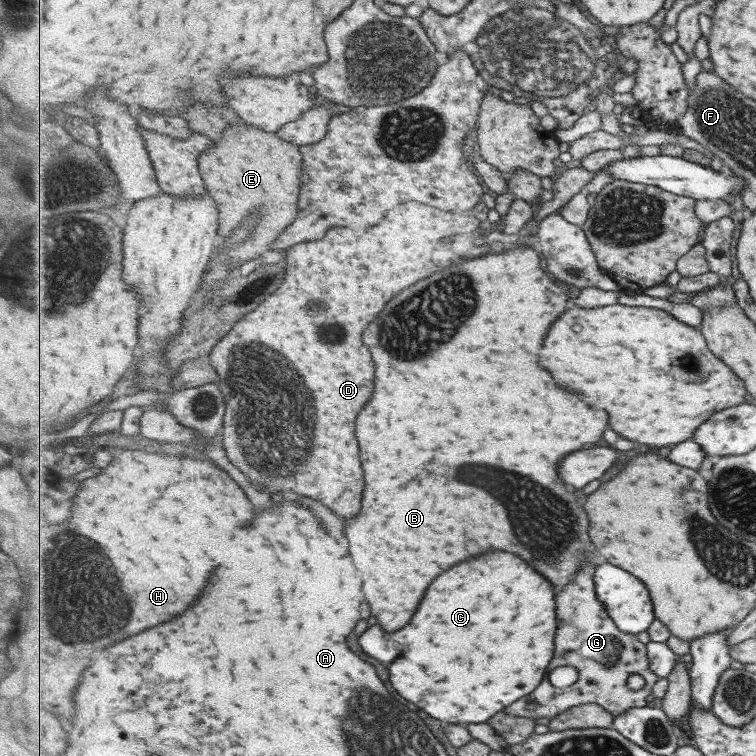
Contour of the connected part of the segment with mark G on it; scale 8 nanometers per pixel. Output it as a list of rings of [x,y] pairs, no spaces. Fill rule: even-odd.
[[[589,568],[581,570],[573,584],[559,588],[557,592],[557,616],[561,616],[561,628],[557,632],[557,660],[553,660],[549,673],[561,666],[573,666],[579,669],[579,680],[573,686],[557,688],[549,676],[545,676],[541,688],[537,688],[537,692],[531,696],[525,696],[525,700],[511,704],[507,708],[507,714],[535,720],[552,720],[571,707],[597,703],[617,717],[633,708],[648,706],[647,698],[653,694],[653,686],[659,680],[649,662],[648,647],[639,641],[636,634],[623,632],[609,616],[608,610],[597,596],[595,576],[596,572],[589,572]],[[631,674],[639,674],[645,679],[643,688],[637,691],[627,688],[627,678]],[[529,702],[536,703],[536,708],[527,708]]]

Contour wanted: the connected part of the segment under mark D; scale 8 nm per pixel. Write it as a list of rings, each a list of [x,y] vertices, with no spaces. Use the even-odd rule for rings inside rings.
[[[407,202],[407,204],[401,204],[401,206],[393,208],[389,212],[389,216],[381,224],[377,224],[373,228],[363,228],[363,230],[331,228],[321,242],[307,242],[307,244],[295,246],[287,256],[287,278],[285,278],[283,286],[269,300],[265,300],[257,308],[257,312],[251,312],[245,318],[241,318],[233,326],[233,330],[229,330],[229,334],[221,338],[209,354],[209,359],[219,373],[218,386],[223,392],[227,404],[226,418],[220,440],[223,443],[223,448],[227,451],[229,460],[241,472],[245,472],[255,484],[261,484],[265,492],[271,492],[271,494],[275,494],[275,492],[293,492],[293,494],[311,496],[315,500],[321,500],[325,506],[335,510],[339,516],[355,518],[355,514],[361,512],[363,488],[365,488],[365,476],[363,476],[363,466],[361,466],[361,450],[359,450],[359,440],[357,440],[355,428],[357,428],[359,412],[365,408],[365,404],[371,400],[371,396],[375,392],[375,362],[373,362],[373,356],[371,356],[369,348],[363,344],[363,332],[383,312],[383,308],[387,306],[389,300],[393,300],[405,288],[409,288],[409,286],[413,286],[413,284],[417,284],[417,282],[421,282],[421,280],[435,274],[435,262],[431,258],[433,258],[433,250],[435,250],[437,242],[441,242],[447,236],[473,232],[473,230],[479,228],[481,221],[480,218],[475,218],[472,209],[463,212],[447,212],[420,202]],[[269,352],[271,352],[273,366],[291,368],[291,370],[271,370]]]

